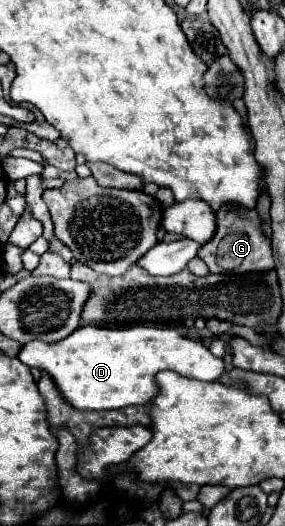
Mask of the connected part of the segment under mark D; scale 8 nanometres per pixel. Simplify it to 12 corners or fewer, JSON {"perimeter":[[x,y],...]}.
{"perimeter":[[80,326],[16,358],[76,410],[148,404],[154,376],[220,378],[172,328]]}

